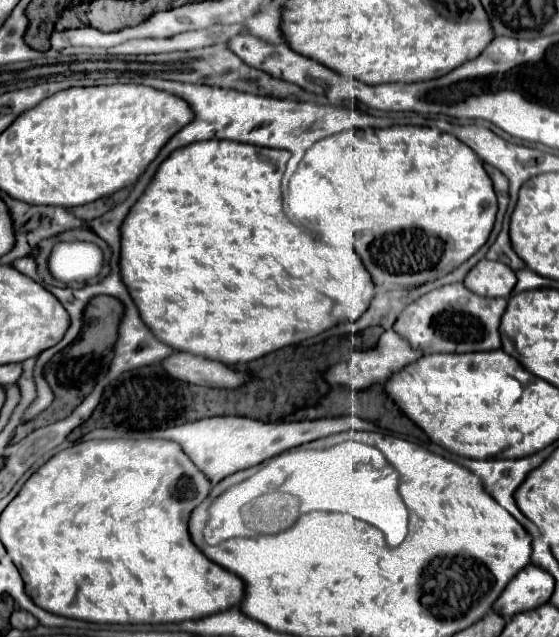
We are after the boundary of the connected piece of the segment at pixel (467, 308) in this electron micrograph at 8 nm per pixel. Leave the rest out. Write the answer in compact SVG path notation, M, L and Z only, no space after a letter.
M462 283L444 285L422 295L410 303L394 321L392 329L404 337L412 349L424 353L470 353L470 351L492 351L500 347L500 317L506 309L506 299L478 297L468 291Z

